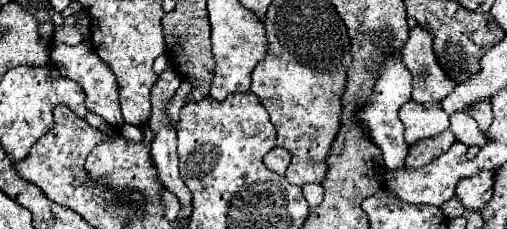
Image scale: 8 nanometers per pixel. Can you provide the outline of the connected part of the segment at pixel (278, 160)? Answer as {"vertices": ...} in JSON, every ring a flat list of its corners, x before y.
{"vertices":[[274,147,272,151,268,151,268,153,264,155,264,165,266,165,270,171,274,171,274,173,284,175,290,159,292,159,292,157,290,157,290,153,288,153,286,149]]}

